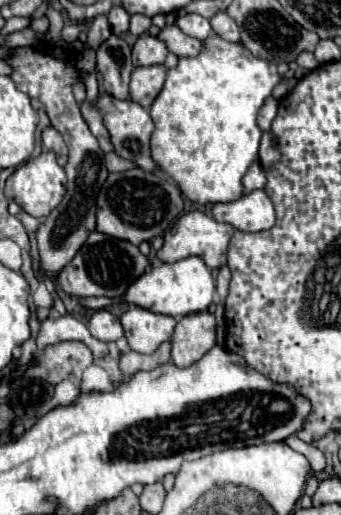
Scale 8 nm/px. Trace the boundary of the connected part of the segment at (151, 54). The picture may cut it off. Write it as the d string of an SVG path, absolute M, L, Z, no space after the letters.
M141 35L133 47L133 65L135 67L149 67L159 65L167 57L167 47L153 35Z

